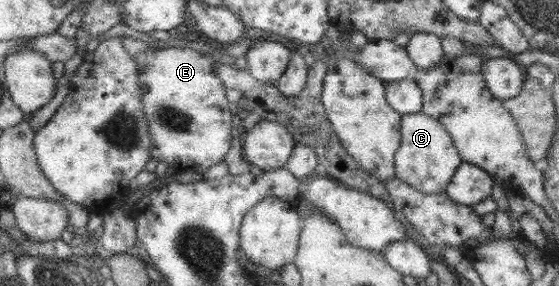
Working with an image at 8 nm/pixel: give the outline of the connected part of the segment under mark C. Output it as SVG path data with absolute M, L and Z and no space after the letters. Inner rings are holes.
M418 112L401 115L400 134L400 146L394 154L396 176L418 192L424 192L424 194L446 193L446 186L452 180L456 168L462 163L462 158L446 128L434 117Z

